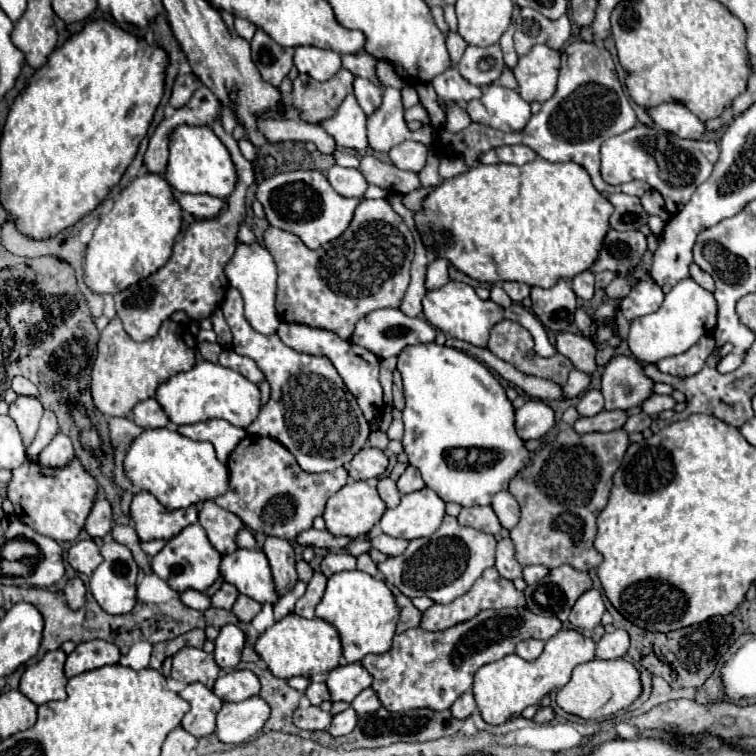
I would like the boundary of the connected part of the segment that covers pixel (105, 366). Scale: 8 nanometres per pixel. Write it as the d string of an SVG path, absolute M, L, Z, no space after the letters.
M112 318L110 324L100 332L98 358L92 366L90 390L96 408L106 416L128 418L138 402L156 396L160 384L194 366L194 350L196 340L186 324L174 324L172 320L166 320L156 338L134 342L124 332L122 322Z

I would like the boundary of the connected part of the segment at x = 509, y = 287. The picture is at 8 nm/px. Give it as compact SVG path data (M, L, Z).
M502 282L500 286L506 290L506 294L508 294L514 302L522 302L524 298L530 296L530 286L524 284L524 282Z

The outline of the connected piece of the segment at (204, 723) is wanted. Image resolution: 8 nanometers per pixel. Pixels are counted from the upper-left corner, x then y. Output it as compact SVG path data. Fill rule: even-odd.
M188 684L180 696L190 704L190 710L182 718L182 728L192 736L210 736L216 730L216 714L222 708L222 700L204 684Z

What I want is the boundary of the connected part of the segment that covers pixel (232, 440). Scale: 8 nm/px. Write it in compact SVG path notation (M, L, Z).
M206 420L206 422L198 422L198 424L178 426L178 432L192 440L210 442L214 446L220 462L226 462L228 456L232 454L232 450L238 446L238 442L246 436L246 432L242 428L236 428L226 420Z

